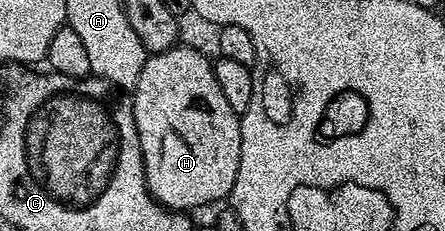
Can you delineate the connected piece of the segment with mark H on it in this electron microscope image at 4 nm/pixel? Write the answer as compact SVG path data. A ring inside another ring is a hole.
M175 45L164 53L147 58L132 88L132 102L151 197L169 210L194 213L197 207L206 207L221 199L223 202L229 196L240 169L242 121L224 98L211 60L206 60L194 47L182 46Z

